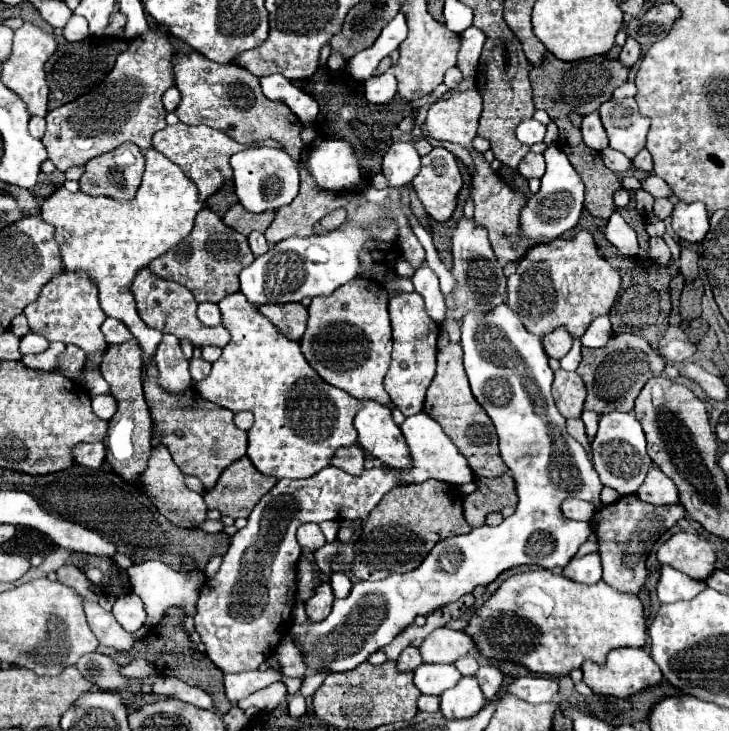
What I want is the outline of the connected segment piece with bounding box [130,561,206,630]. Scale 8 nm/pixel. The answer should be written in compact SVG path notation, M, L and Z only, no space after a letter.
M146 561L140 565L130 567L130 579L132 589L140 595L146 611L148 611L148 623L145 626L150 630L152 625L158 625L168 607L180 607L186 615L194 615L196 611L196 597L200 593L200 585L206 583L206 575L202 571L176 571L170 565L162 561Z

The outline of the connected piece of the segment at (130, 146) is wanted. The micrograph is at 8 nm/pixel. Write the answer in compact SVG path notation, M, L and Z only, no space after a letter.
M124 143L118 149L104 153L100 157L90 159L84 165L84 175L80 177L80 191L88 195L106 195L114 199L132 199L136 195L136 189L142 181L144 173L144 155L140 149L136 149L134 143Z

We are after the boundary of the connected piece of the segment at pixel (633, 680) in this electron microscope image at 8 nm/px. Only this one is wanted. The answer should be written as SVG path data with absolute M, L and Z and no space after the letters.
M622 647L622 649L610 651L604 667L600 667L596 663L584 663L582 671L584 671L584 683L594 693L612 695L612 697L620 697L620 699L632 697L634 693L640 693L646 687L658 685L662 681L662 673L660 673L658 665L652 661L650 653L642 647Z

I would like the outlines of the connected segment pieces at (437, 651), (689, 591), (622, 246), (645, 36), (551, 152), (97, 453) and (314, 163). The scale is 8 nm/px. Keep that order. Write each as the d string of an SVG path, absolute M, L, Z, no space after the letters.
M434 629L418 649L424 663L454 663L474 649L474 641L464 631Z
M664 565L660 571L660 579L658 579L658 599L660 599L660 603L692 599L704 587L706 587L706 583L692 581L688 575Z
M612 213L608 225L602 229L606 239L620 251L624 257L634 257L638 253L638 239L634 229L622 219L620 213Z
M662 3L646 11L642 19L632 19L626 33L632 35L640 45L652 45L670 33L674 21L680 17L680 9L674 3Z
M550 145L544 151L544 159L546 159L546 173L542 177L540 191L528 199L526 207L520 213L520 233L524 241L540 243L542 239L554 239L556 235L570 231L578 223L582 213L584 183L570 165L568 157L558 147Z
M80 443L76 445L74 457L78 465L98 469L106 459L106 445L104 443Z
M316 139L308 151L306 169L322 191L346 191L362 183L352 147L340 139Z

